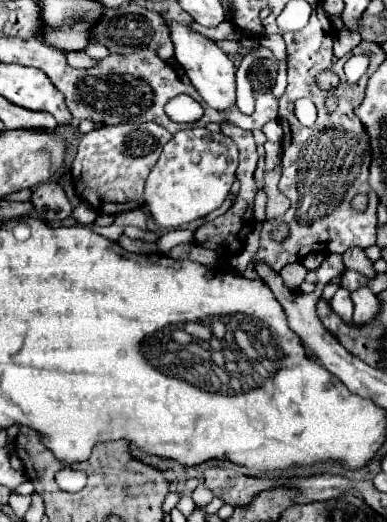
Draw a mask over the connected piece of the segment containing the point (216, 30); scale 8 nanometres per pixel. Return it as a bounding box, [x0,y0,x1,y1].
[191,21,239,41]

